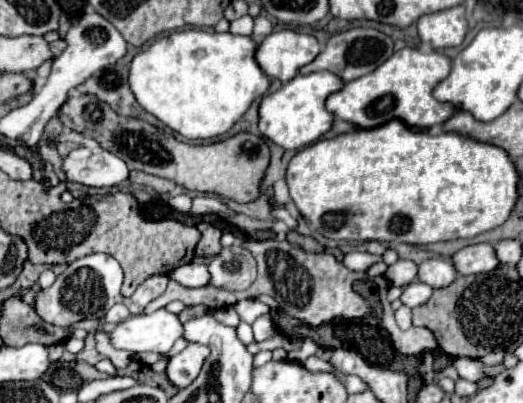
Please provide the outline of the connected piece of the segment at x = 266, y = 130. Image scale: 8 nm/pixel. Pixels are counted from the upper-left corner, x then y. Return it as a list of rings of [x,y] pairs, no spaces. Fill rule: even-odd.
[[[312,72],[312,74],[298,74],[294,80],[286,82],[280,90],[268,94],[260,102],[260,122],[258,128],[262,136],[272,140],[274,144],[286,148],[286,150],[300,150],[312,142],[316,142],[320,136],[324,136],[336,116],[326,110],[326,98],[332,92],[338,92],[342,88],[342,80],[332,72]]]

